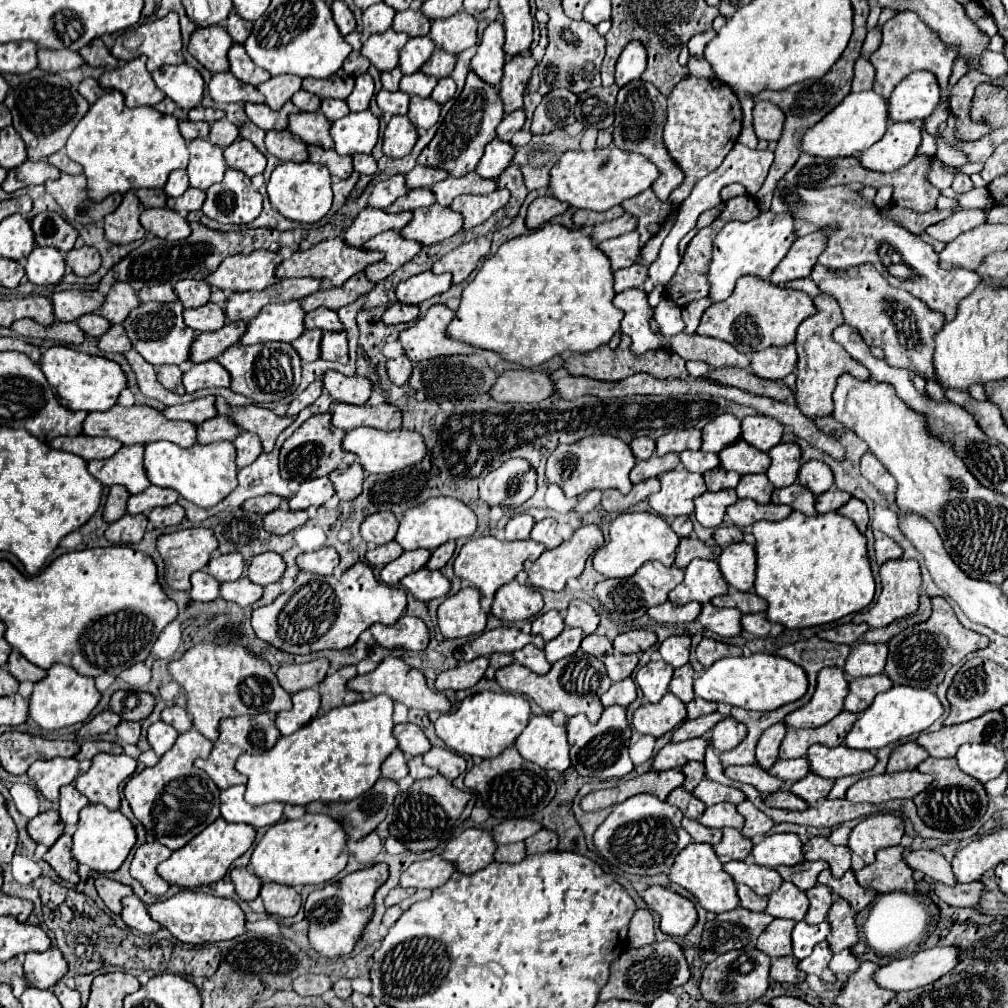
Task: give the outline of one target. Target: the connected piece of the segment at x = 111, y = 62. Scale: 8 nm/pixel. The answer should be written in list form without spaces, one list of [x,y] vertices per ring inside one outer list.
[[[95,38],[91,44],[81,48],[79,54],[89,66],[103,66],[103,68],[117,68],[119,66],[119,60],[109,52],[109,48],[105,46],[105,42],[101,38]]]

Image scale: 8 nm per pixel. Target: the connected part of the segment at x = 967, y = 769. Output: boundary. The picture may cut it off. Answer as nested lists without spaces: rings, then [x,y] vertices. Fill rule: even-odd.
[[[965,744],[959,748],[955,758],[965,774],[983,784],[997,778],[1007,764],[1003,750],[995,748],[993,744]]]

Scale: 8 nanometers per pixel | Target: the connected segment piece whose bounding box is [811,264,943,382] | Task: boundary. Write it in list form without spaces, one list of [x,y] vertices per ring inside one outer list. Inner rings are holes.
[[[815,264],[811,278],[823,292],[839,302],[845,324],[857,328],[867,346],[879,346],[885,352],[885,362],[889,362],[889,366],[909,368],[909,372],[917,372],[925,380],[937,382],[933,376],[933,354],[934,334],[943,326],[943,316],[939,312],[933,312],[909,292],[893,288],[871,264],[849,270],[829,270]]]

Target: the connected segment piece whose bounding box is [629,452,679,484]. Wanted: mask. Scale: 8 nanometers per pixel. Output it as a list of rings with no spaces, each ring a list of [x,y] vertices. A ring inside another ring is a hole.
[[[669,452],[665,456],[651,456],[649,460],[643,460],[643,462],[637,462],[635,468],[631,470],[629,478],[633,484],[641,482],[641,480],[647,480],[647,478],[657,478],[669,470],[675,470],[679,466],[679,454],[675,452]]]

